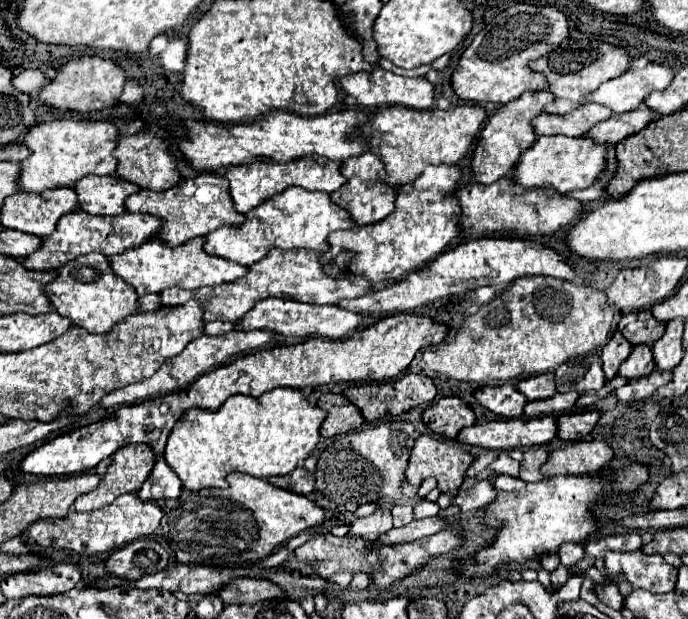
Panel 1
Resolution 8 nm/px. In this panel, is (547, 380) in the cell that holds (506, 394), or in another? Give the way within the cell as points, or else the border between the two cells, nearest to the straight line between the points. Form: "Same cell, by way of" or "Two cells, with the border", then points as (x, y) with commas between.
Two cells, with the border (515, 381), (517, 389), (519, 389), (519, 391), (521, 391), (521, 393), (525, 395), (528, 401)

